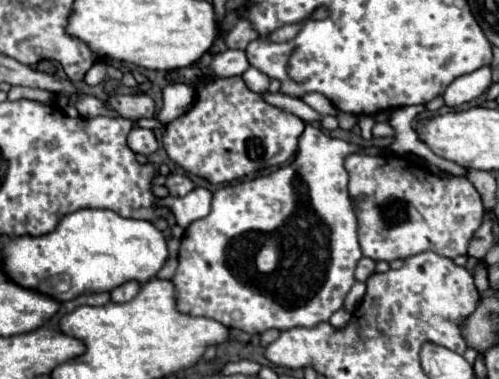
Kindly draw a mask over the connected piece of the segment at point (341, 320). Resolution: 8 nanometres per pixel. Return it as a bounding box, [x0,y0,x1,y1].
[329,309,351,329]

